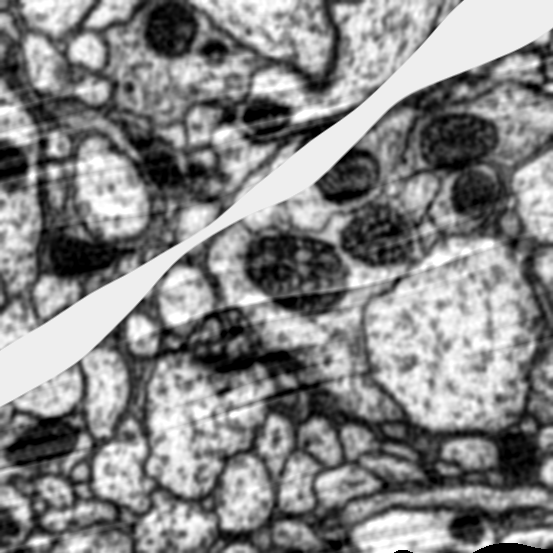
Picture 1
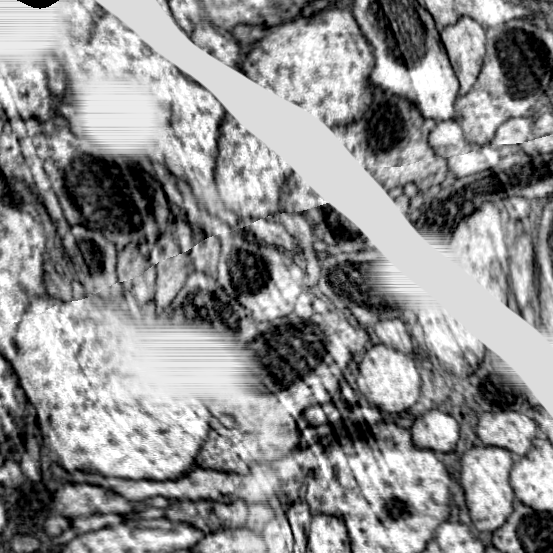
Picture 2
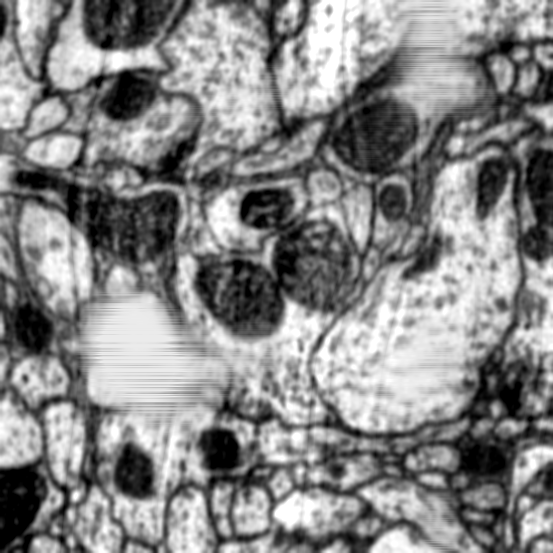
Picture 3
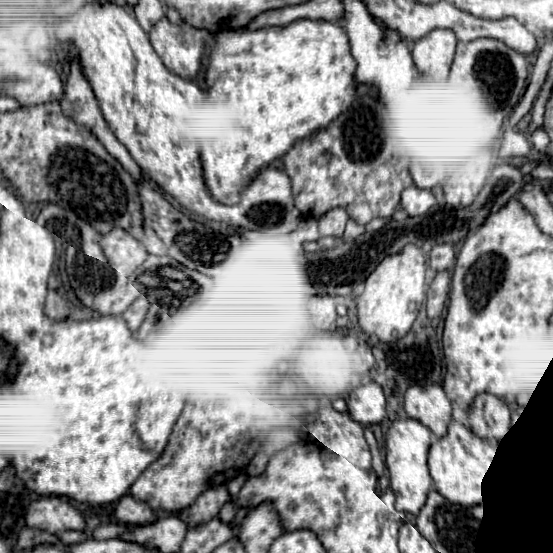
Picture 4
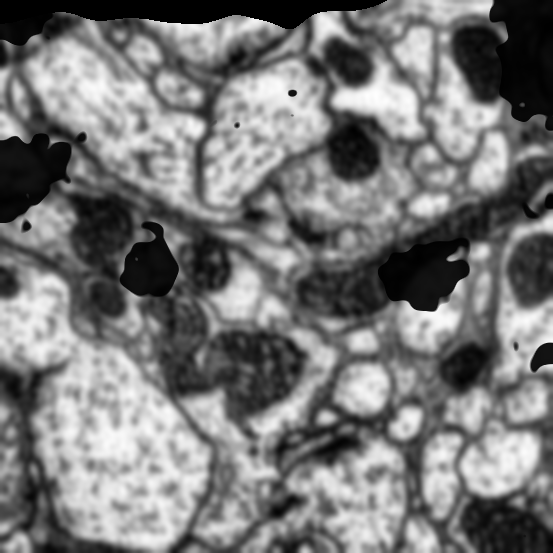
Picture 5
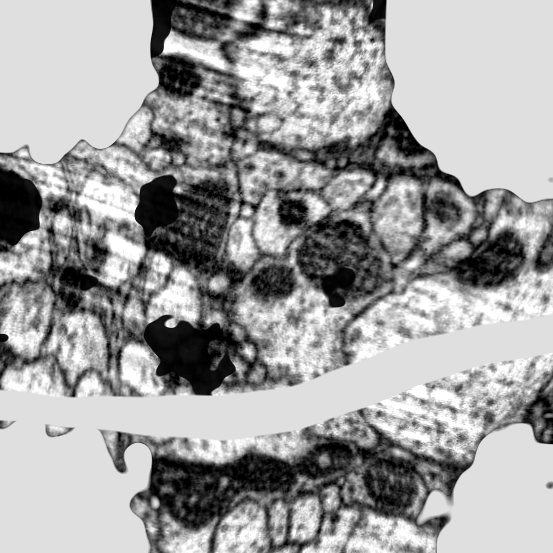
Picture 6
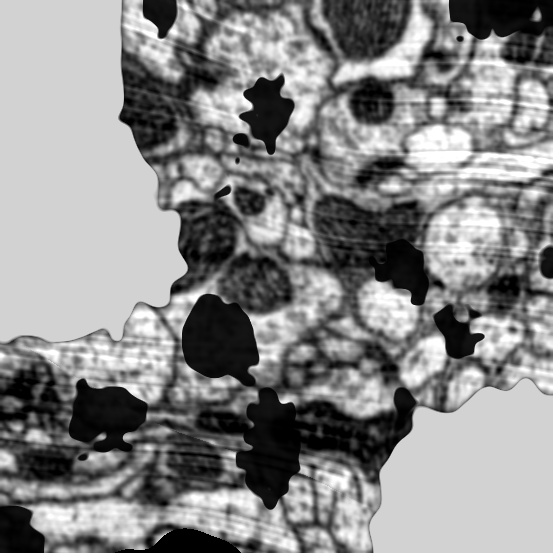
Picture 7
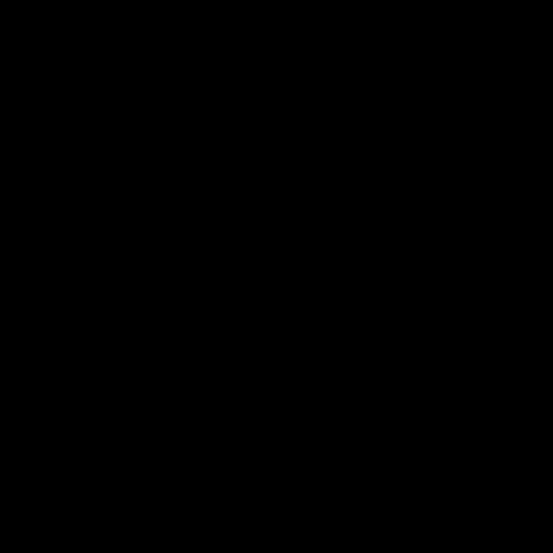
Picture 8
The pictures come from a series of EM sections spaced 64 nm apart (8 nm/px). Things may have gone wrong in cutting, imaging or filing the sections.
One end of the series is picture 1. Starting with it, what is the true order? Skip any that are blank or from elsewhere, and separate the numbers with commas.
1, 4, 5, 2, 3, 7, 6

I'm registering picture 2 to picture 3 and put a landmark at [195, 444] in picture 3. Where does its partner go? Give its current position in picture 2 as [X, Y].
[323, 478]

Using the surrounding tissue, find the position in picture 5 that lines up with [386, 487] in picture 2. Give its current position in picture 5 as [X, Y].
[363, 493]

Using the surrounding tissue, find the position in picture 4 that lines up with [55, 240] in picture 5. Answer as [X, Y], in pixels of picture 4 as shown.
[31, 154]

